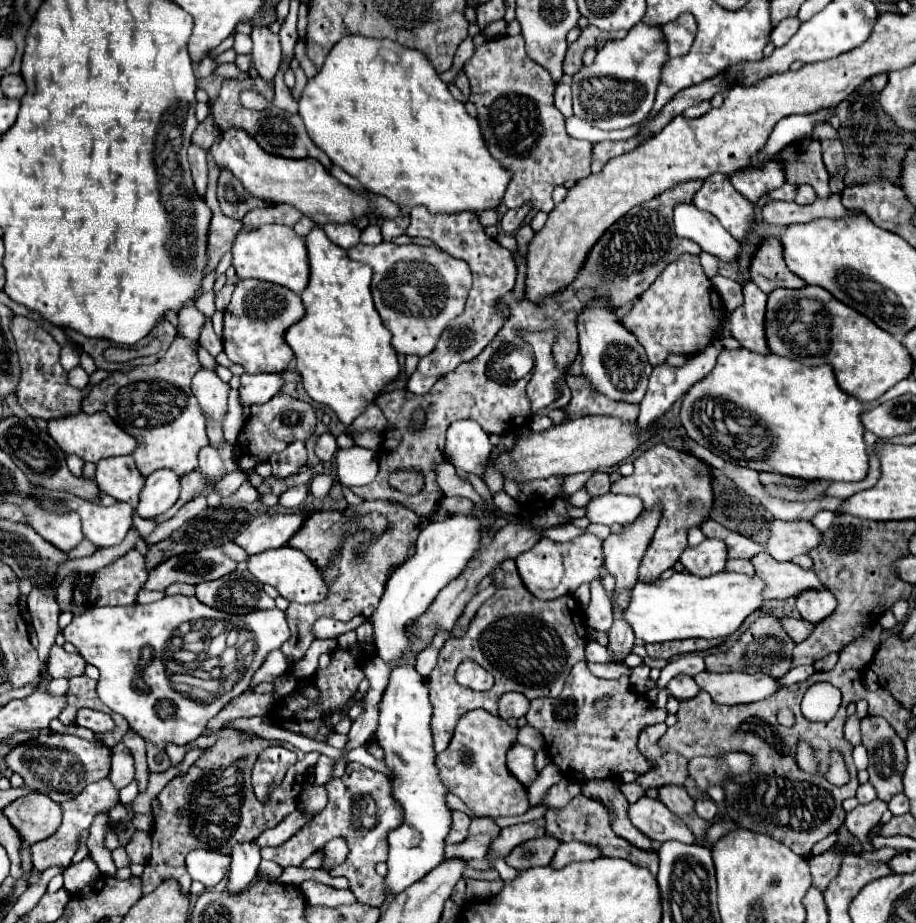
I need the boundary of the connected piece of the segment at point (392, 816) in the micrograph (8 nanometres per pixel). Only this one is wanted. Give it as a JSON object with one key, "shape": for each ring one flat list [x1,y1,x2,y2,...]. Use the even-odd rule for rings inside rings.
{"shape":[[348,763,344,777,328,783,328,805,326,809,314,817,308,825,304,825,294,837,278,847,264,847,262,859,274,861,280,867,300,867,306,857,326,845,326,841,334,837,342,837,348,841,350,857,340,867,330,871,332,877,344,875,350,881,350,891,356,895,360,903,380,907,384,901,384,883,382,877,376,873,376,863,386,861,388,841,386,833,402,825,402,807,394,805,394,797,390,797,390,779,378,771,364,767,362,763]]}

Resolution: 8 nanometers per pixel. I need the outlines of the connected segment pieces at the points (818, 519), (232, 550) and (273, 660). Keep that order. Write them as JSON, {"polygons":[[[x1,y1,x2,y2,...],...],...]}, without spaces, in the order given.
{"polygons":[[[818,511,816,517,812,519,812,523,814,523,820,531,828,531,828,529,832,527,834,519,836,519,836,513,834,513,834,511]],[[228,541,228,543,224,543,222,545,222,551,226,551,226,557,234,557,238,563,240,561,246,561,248,559,248,555,238,547,238,545,234,545,232,541]],[[278,649,278,651,272,651,272,653,268,655,268,659,264,661,264,665,254,673,252,683,250,683,250,687,248,687,244,693,254,691,254,687,256,687,258,683,262,683,262,681,274,681,276,677,284,675,288,669,290,669,290,665,286,663,286,657,282,655,282,651,280,651,280,649]]]}

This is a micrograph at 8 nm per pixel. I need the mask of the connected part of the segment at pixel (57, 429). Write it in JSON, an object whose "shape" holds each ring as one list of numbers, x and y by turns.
{"shape":[[82,411,82,413,74,413,74,417,60,417,48,421,48,433,64,453,76,453,84,461,92,461,92,463,104,457,130,455,136,449,136,439,124,433,104,411,96,411,92,415]]}

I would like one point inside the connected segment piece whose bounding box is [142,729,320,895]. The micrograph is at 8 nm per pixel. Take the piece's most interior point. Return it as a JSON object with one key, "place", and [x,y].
{"place":[224,811]}

